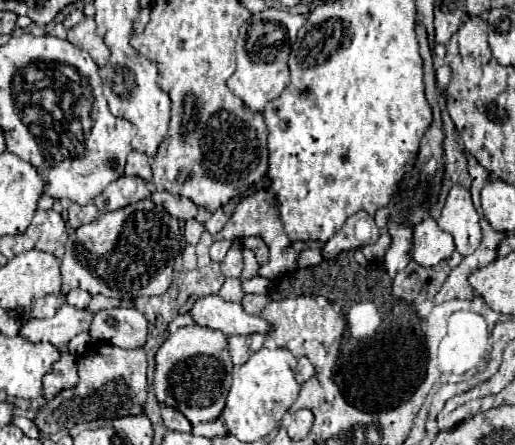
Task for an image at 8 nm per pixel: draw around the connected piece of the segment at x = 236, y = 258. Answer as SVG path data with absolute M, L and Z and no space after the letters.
M231 246L227 256L221 262L221 272L229 278L229 276L239 276L243 270L243 250L237 246Z

